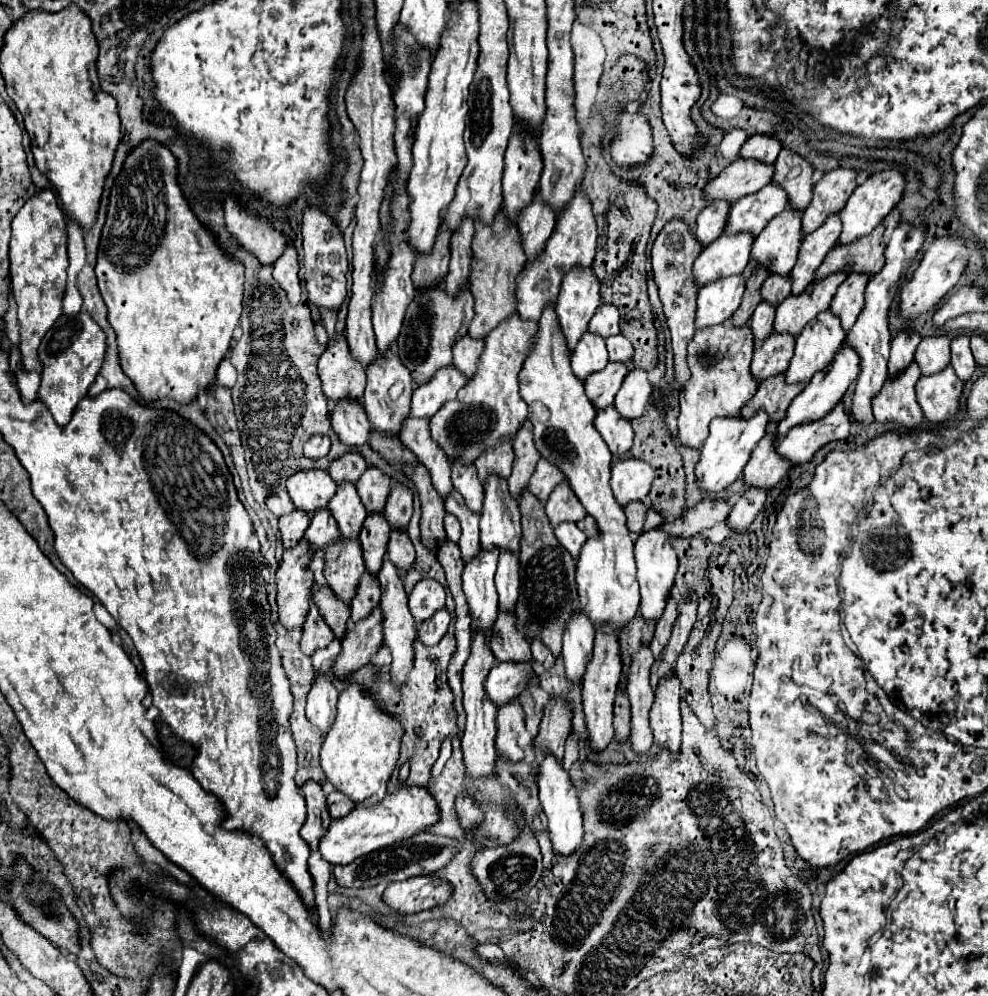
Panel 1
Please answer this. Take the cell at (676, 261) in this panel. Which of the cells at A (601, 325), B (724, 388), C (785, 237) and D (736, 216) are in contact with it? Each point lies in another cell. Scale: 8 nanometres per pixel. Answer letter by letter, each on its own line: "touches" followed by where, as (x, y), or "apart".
A: apart
B: touches (687, 362)
C: apart
D: apart

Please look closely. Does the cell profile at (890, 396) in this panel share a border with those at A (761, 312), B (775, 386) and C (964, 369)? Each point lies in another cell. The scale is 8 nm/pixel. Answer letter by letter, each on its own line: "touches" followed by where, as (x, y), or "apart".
A: apart
B: apart
C: apart

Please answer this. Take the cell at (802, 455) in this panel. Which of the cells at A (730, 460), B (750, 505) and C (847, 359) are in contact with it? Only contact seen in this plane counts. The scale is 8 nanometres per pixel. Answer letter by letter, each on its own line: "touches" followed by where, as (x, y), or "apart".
A: apart
B: apart
C: touches (809, 422)

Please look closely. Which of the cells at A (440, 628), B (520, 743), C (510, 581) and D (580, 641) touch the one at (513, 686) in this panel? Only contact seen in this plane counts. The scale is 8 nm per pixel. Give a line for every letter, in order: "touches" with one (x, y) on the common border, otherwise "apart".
A: apart
B: touches (507, 702)
C: apart
D: apart

